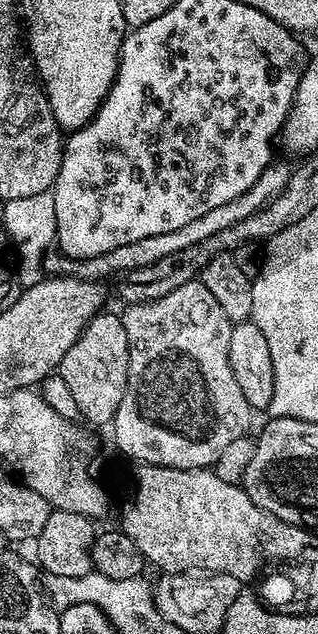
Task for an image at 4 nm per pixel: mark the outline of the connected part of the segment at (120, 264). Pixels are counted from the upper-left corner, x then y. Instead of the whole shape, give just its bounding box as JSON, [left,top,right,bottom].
[43,164,291,279]

